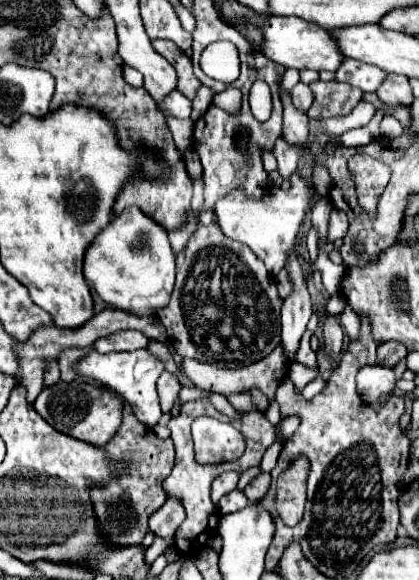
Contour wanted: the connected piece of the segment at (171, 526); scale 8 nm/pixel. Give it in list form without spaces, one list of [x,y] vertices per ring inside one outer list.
[[[169,497],[165,501],[165,505],[161,509],[157,509],[151,517],[149,517],[149,531],[155,535],[155,537],[163,537],[167,541],[167,549],[165,549],[165,557],[167,557],[167,563],[173,563],[177,557],[175,557],[175,547],[173,547],[173,537],[175,537],[175,531],[177,527],[181,525],[181,521],[185,519],[185,509],[183,505]]]

